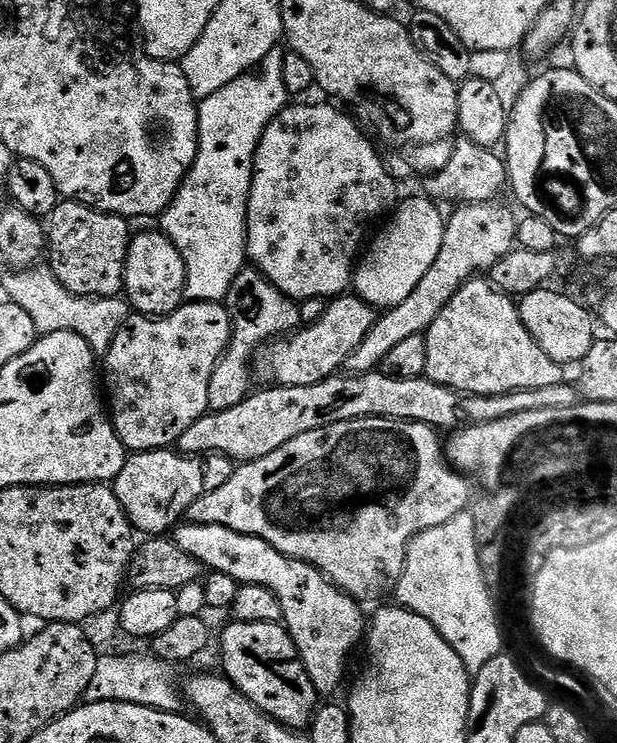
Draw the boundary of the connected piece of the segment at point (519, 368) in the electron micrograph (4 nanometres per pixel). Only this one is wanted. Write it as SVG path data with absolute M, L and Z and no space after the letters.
M473 278L465 282L446 302L442 314L434 318L434 322L424 336L426 342L426 376L443 388L452 388L455 392L463 392L466 396L497 396L507 392L518 392L527 388L558 386L565 383L565 369L548 357L534 342L534 338L520 318L517 301L500 291L491 279Z

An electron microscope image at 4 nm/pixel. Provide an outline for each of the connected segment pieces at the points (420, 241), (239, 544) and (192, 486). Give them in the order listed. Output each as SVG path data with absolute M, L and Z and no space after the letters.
M420 196L406 201L405 204L403 201L387 217L383 225L385 228L371 237L366 251L359 257L354 273L355 295L377 310L396 308L402 302L406 302L406 298L410 298L418 282L426 278L426 270L434 266L438 250L442 250L445 213L440 213L436 209L439 207L431 199Z
M184 522L171 533L170 539L178 546L178 550L182 550L182 554L188 554L205 569L228 574L230 578L236 580L237 585L257 584L274 593L282 606L284 615L282 623L292 636L294 646L300 655L300 661L306 666L306 674L316 687L317 693L321 697L328 698L331 697L328 696L331 692L339 690L340 683L344 680L344 671L348 668L348 659L351 658L352 651L359 644L361 647L366 636L366 616L360 613L361 605L357 601L347 596L342 589L336 587L314 566L301 560L291 560L289 556L284 556L278 550L274 550L274 546L270 546L262 538L238 534L226 526L206 526Z
M176 450L137 452L129 455L110 487L133 529L137 533L145 532L145 537L160 538L187 517L190 506L209 487L204 464L201 457L186 456Z

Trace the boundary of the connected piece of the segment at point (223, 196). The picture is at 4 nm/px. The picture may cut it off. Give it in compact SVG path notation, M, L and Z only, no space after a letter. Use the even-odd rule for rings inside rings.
M278 46L262 58L258 67L245 72L230 86L222 86L218 94L210 94L199 101L198 111L198 150L182 186L170 206L159 217L159 227L165 236L174 242L178 254L182 254L182 262L186 266L185 297L195 302L227 301L228 291L238 278L238 274L246 267L246 233L248 231L248 199L252 185L254 158L258 150L258 142L266 130L268 123L289 103L290 97L286 84L282 82L282 58L285 49Z

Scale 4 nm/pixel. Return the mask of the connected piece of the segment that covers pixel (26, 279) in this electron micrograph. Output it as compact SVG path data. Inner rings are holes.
M33 266L27 270L16 270L5 282L8 291L7 299L17 304L34 322L37 333L77 332L97 354L107 352L110 342L114 342L114 334L130 319L130 305L127 299L120 296L98 298L97 296L75 296L61 286L52 273L51 267Z

